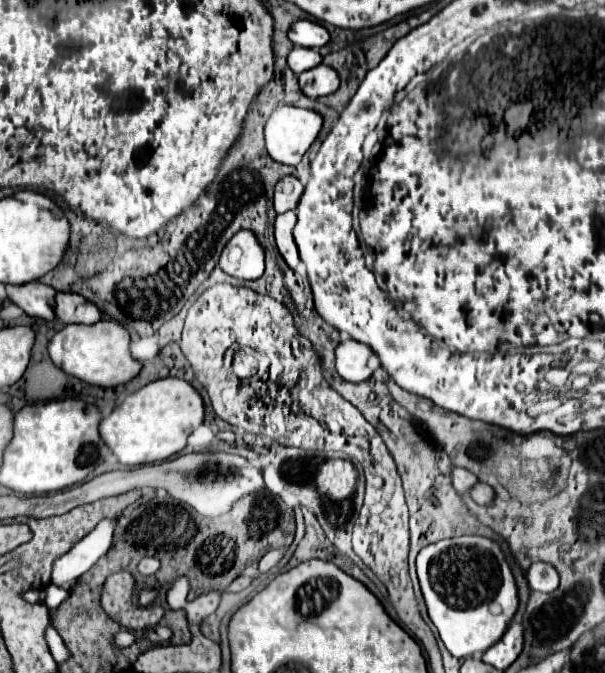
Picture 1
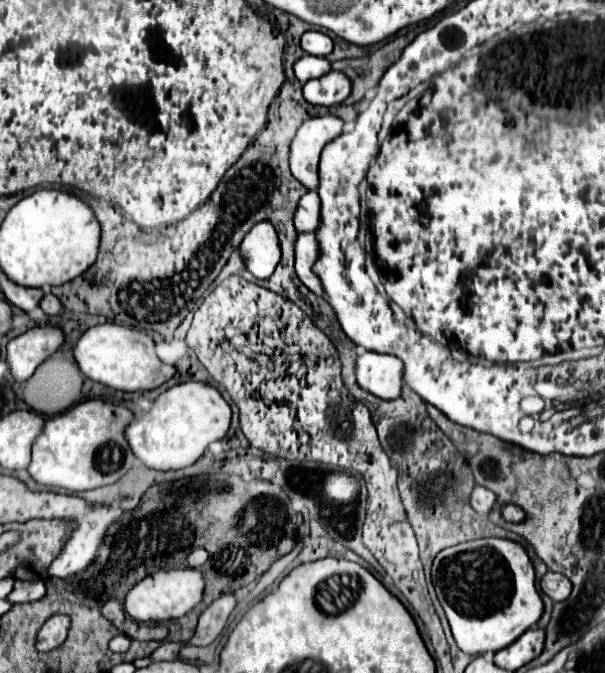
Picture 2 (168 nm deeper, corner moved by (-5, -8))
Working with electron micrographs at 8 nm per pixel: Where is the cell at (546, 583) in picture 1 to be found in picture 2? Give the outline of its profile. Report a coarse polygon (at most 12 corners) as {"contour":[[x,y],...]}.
{"contour":[[548,572],[542,592],[554,602],[566,600],[572,582],[566,576]]}

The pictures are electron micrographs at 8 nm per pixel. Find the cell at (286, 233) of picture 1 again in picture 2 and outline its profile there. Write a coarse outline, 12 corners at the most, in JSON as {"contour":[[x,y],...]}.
{"contour":[[298,234],[296,274],[308,290],[324,298],[312,272],[320,256],[314,234]]}

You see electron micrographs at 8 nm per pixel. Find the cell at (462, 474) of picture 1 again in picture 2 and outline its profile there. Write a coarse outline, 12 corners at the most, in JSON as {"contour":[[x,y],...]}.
{"contour":[[476,486],[470,504],[486,516],[496,504],[496,494]]}

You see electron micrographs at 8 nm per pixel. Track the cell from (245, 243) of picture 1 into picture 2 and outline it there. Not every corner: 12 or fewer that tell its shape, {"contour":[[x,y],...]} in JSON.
{"contour":[[272,222],[256,224],[240,244],[256,278],[272,276],[280,240]]}

